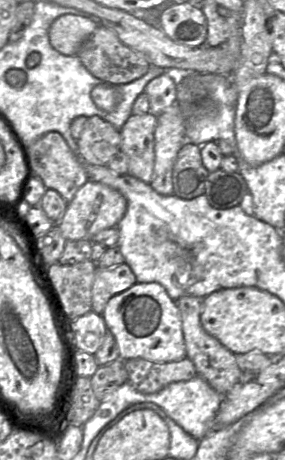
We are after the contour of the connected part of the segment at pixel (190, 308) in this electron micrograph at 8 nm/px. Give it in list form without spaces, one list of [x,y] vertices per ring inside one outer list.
[[[191,295],[182,296],[176,301],[181,313],[186,358],[194,363],[197,375],[204,378],[218,393],[224,396],[240,381],[243,371],[237,364],[235,354],[203,328],[201,324],[202,302],[203,299]]]

